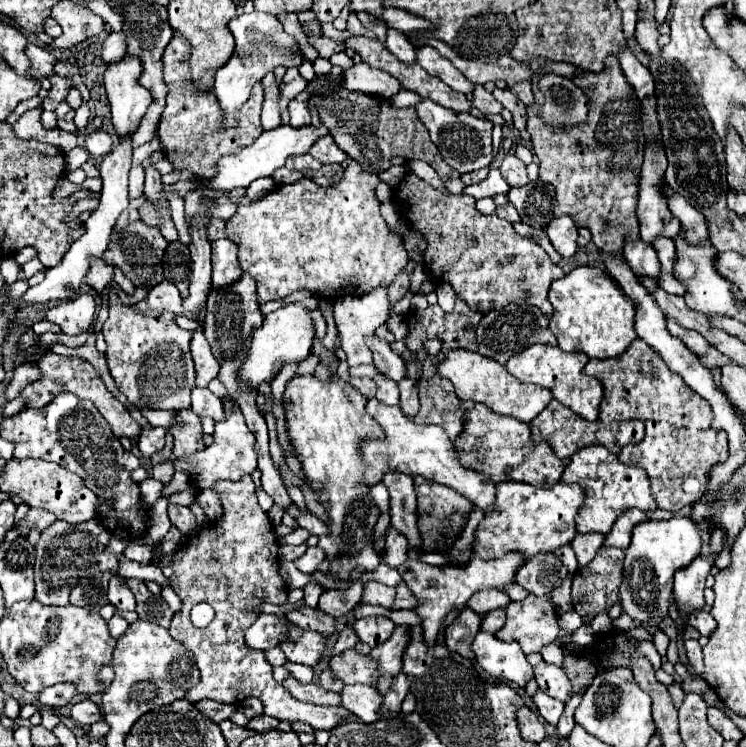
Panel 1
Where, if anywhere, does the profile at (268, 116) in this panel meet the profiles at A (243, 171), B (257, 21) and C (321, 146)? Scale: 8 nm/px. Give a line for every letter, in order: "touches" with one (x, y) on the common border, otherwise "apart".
A: touches (272, 129)
B: touches (265, 75)
C: apart

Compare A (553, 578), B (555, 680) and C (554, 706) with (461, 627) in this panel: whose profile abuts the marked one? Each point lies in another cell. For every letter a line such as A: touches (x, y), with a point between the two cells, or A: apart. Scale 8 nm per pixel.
A: apart
B: apart
C: apart

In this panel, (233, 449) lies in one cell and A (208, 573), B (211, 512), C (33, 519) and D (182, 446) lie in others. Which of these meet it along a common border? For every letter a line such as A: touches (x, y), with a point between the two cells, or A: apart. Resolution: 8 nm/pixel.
A: touches (230, 479)
B: touches (203, 489)
C: apart
D: touches (189, 452)

